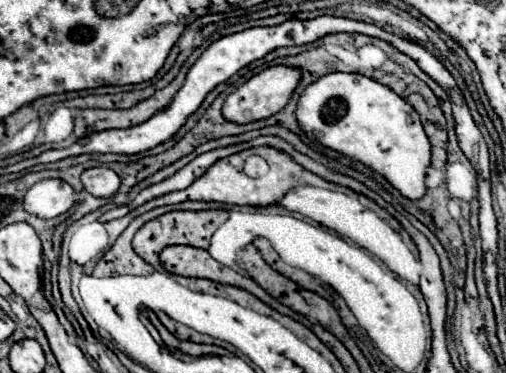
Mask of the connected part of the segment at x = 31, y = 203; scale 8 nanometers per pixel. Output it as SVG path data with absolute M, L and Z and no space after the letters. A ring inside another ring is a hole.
M43 179L25 195L25 209L37 217L51 219L71 209L75 203L73 187L63 179Z

